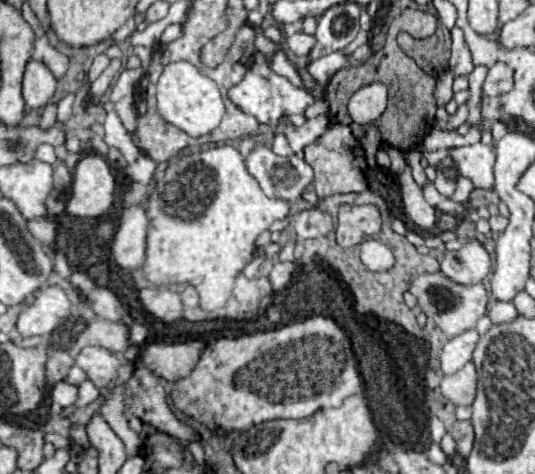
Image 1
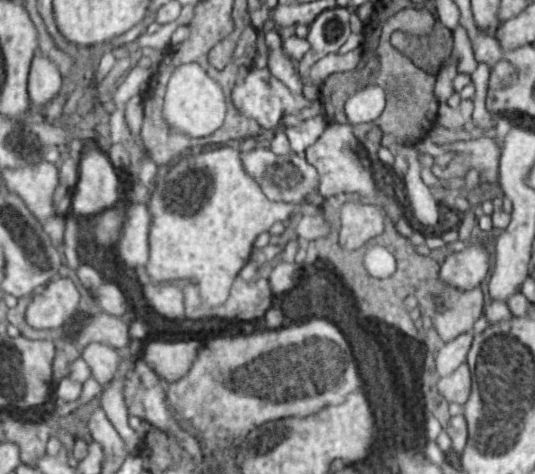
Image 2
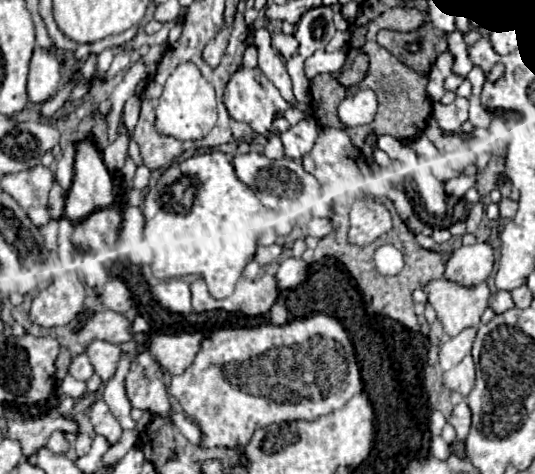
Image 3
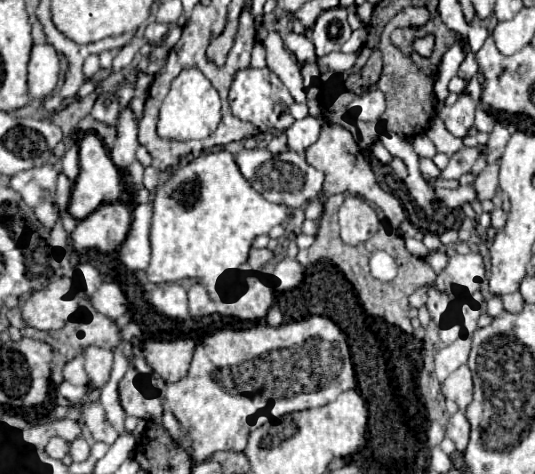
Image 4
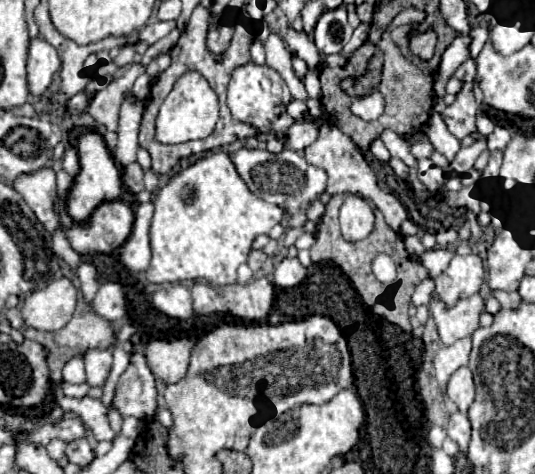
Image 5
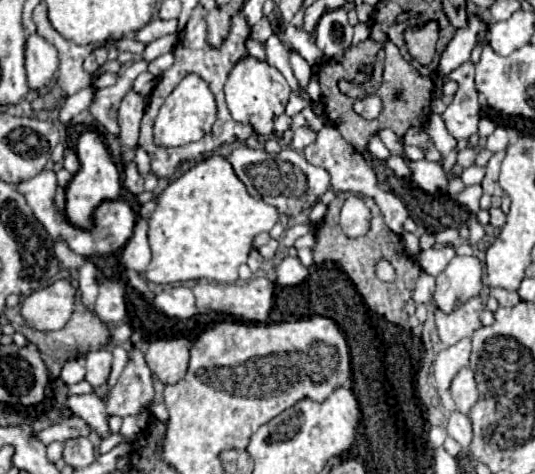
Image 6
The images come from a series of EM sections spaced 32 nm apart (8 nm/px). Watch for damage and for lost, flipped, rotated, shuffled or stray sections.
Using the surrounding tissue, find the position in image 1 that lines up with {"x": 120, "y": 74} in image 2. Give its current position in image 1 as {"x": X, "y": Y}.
{"x": 112, "y": 73}

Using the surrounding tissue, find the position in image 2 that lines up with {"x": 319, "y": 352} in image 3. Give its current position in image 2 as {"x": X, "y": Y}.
{"x": 315, "y": 351}

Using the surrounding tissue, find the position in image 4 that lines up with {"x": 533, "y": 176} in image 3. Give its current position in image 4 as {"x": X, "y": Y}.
{"x": 525, "y": 187}

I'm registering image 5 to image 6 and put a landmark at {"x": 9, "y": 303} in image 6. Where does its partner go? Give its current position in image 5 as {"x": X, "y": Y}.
{"x": 9, "y": 303}

